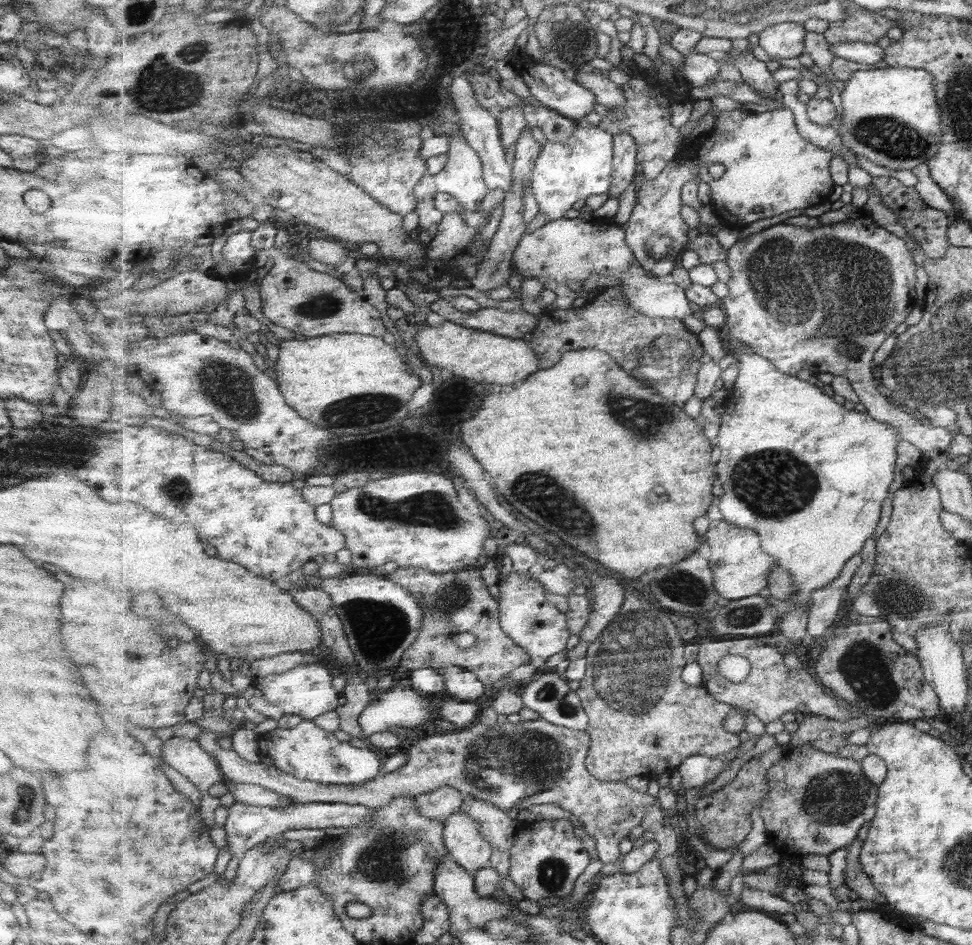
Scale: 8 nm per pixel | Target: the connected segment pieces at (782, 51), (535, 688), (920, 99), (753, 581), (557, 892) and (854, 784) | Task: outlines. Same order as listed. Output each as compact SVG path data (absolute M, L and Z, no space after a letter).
M783 22L763 29L759 34L759 45L772 59L798 58L806 53L806 36L808 30L804 25Z
M555 672L531 678L518 689L525 706L537 712L540 718L578 731L588 730L590 716L563 674Z
M888 67L854 72L841 92L843 109L839 133L844 139L843 145L850 152L891 170L909 170L935 158L943 144L941 134L945 132L941 128L941 114L933 90L933 80L935 78L929 72L915 68Z
M723 521L708 530L705 544L709 551L709 566L715 574L715 590L730 601L758 595L770 586L771 571L779 566L779 560L765 552L762 538L753 528L741 528Z
M547 819L535 822L527 822L519 828L515 839L515 845L511 849L509 878L518 887L524 897L533 900L539 907L551 907L556 905L561 899L568 897L573 892L575 880L585 872L589 862L587 850L581 839L575 836L575 824L569 819Z
M811 744L789 748L785 758L769 768L767 781L769 792L760 806L760 815L766 824L768 842L784 857L803 858L814 854L829 856L835 850L854 843L859 830L871 823L878 812L880 786L867 778L860 762L823 752Z

